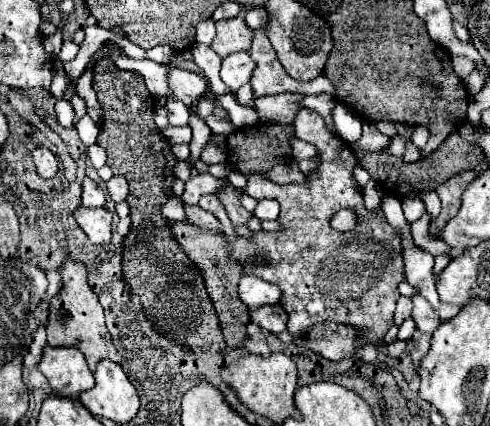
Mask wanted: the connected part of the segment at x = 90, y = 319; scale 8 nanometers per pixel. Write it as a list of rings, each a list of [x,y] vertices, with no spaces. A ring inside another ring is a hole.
[[[68,260],[62,270],[62,290],[58,296],[54,296],[50,300],[50,314],[48,314],[48,326],[46,326],[46,334],[48,334],[48,344],[58,348],[58,346],[74,346],[78,348],[90,370],[96,370],[96,364],[104,358],[120,364],[120,354],[116,352],[114,344],[112,344],[112,336],[104,324],[104,310],[98,302],[98,296],[92,292],[92,288],[86,282],[86,268],[80,262],[72,262]]]

